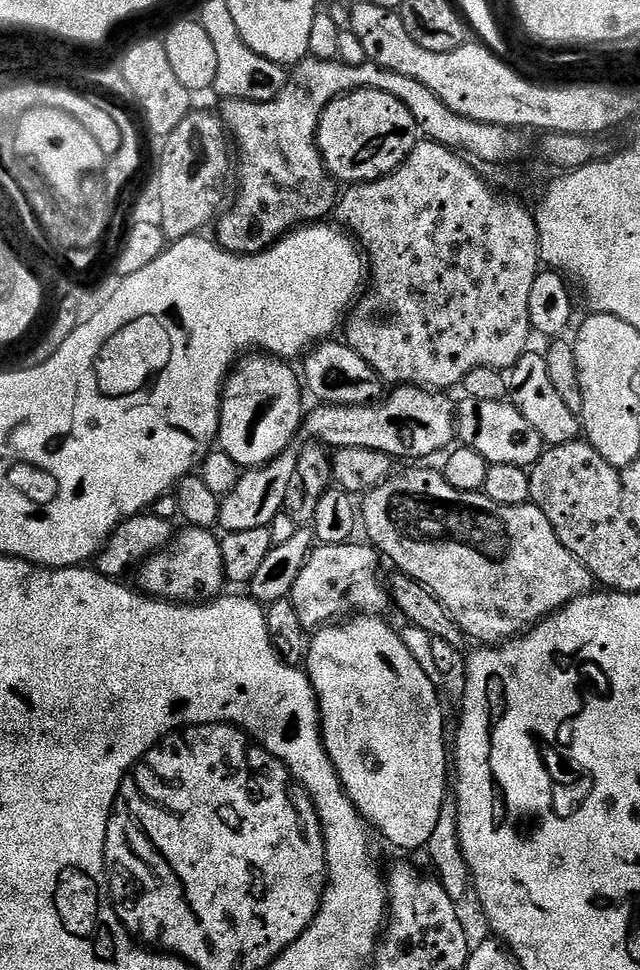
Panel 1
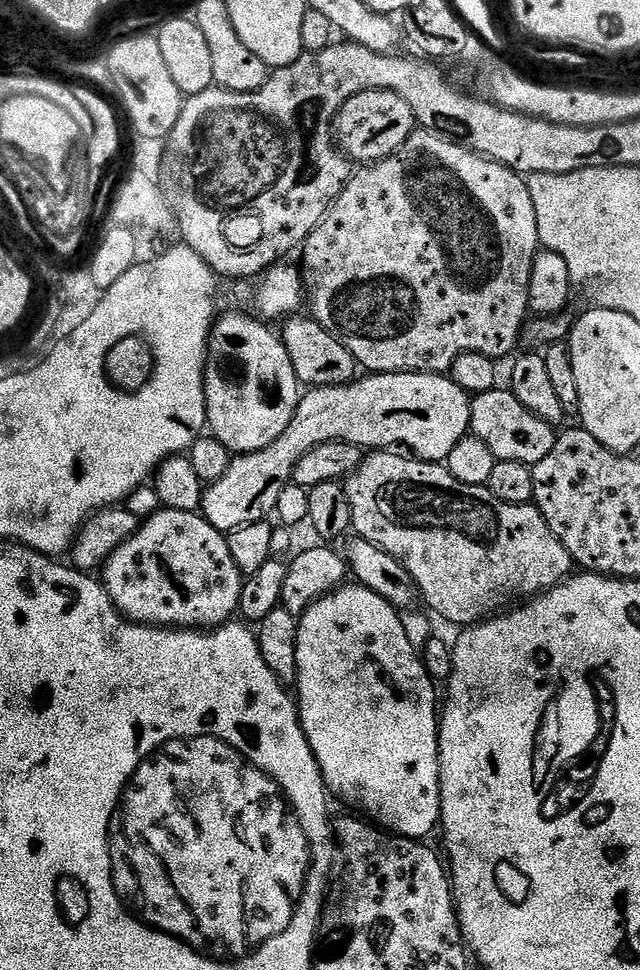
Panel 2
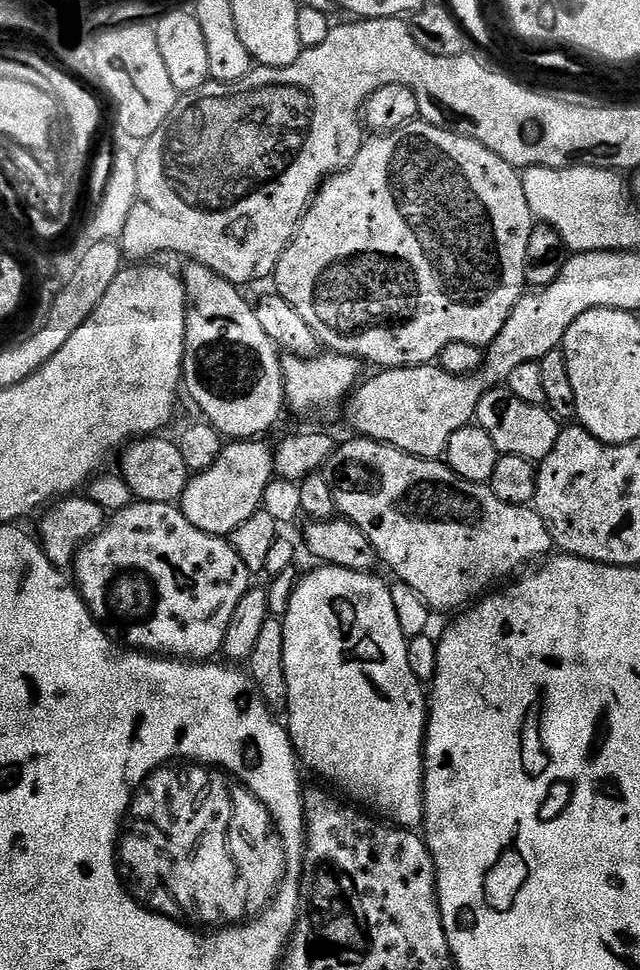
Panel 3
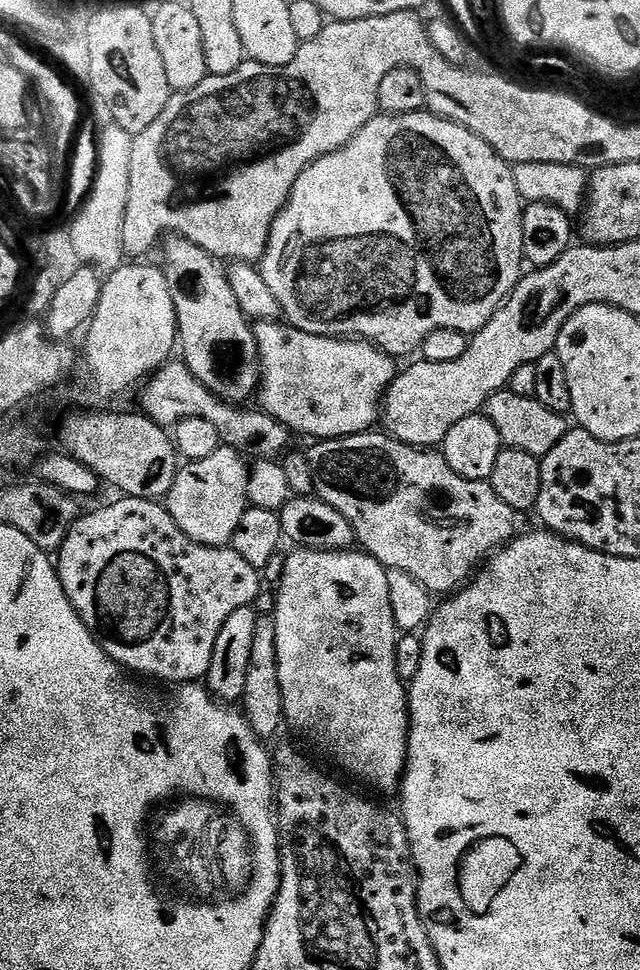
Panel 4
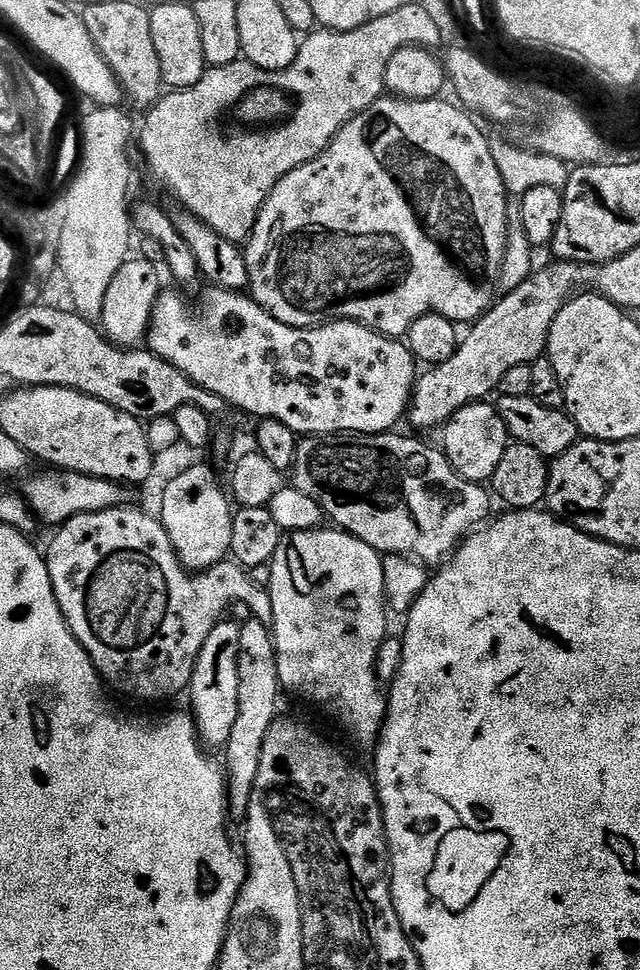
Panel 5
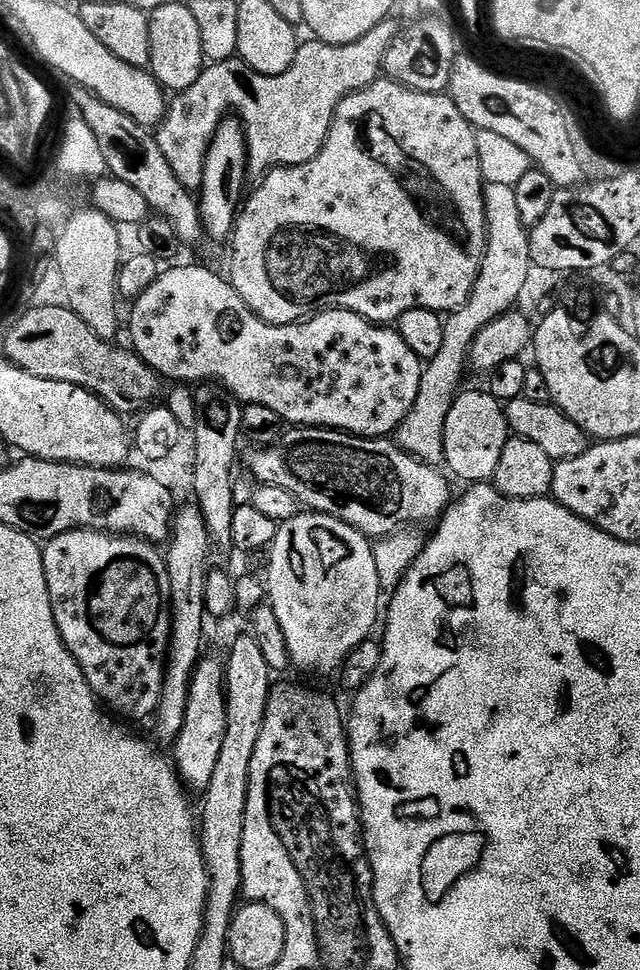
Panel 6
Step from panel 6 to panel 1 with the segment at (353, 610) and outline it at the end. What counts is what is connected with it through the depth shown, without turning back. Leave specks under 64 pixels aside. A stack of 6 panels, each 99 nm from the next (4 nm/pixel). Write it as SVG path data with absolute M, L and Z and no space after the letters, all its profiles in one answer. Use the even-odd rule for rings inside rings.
M356 614L343 622L324 626L311 637L306 657L306 671L312 689L316 692L316 701L320 707L320 736L324 740L324 749L335 766L338 778L354 806L361 816L377 833L381 832L390 843L404 852L416 852L427 849L430 834L434 834L434 826L438 826L438 818L442 814L442 806L446 803L447 794L450 792L450 744L444 741L444 708L440 705L440 696L436 693L437 681L418 666L418 662L406 650L406 642L399 631L395 632L390 625L376 614Z

